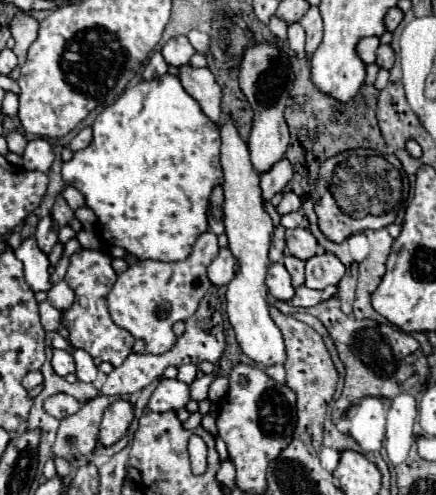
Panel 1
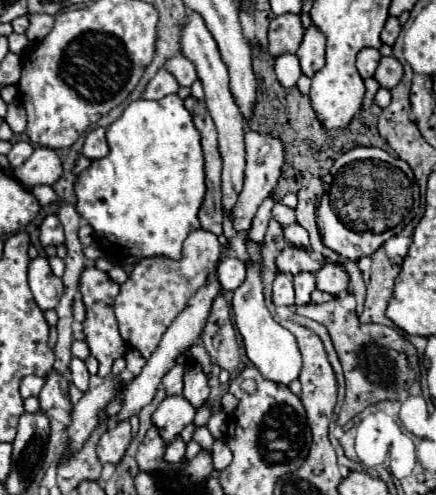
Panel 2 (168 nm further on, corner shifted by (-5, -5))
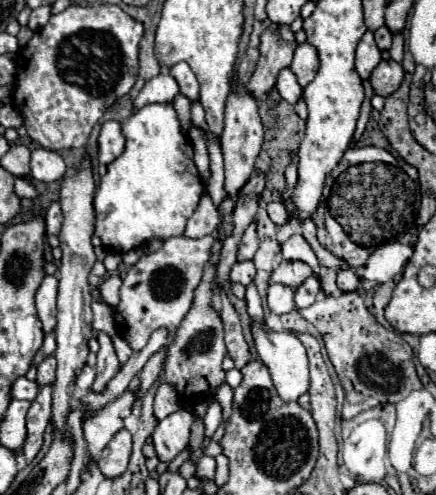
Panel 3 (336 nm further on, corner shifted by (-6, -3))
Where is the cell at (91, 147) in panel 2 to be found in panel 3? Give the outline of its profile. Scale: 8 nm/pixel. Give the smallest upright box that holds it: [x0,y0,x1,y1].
[98,120,124,164]

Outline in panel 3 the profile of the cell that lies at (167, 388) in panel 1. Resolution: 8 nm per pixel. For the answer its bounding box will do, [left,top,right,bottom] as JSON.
[152,408,194,464]

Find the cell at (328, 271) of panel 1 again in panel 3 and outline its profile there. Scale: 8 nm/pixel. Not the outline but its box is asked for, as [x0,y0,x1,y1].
[338,268,360,292]

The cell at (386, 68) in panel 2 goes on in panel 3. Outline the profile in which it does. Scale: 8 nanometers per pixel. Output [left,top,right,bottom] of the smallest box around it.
[370,60,404,96]

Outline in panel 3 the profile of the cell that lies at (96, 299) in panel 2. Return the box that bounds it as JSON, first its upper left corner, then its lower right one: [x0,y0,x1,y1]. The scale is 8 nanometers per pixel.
[92,332,120,392]

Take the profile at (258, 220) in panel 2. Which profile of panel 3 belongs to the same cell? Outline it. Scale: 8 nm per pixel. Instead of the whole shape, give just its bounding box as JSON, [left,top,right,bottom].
[238,224,258,260]

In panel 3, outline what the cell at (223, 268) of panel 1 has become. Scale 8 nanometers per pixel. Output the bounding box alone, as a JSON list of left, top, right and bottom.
[230,262,256,286]

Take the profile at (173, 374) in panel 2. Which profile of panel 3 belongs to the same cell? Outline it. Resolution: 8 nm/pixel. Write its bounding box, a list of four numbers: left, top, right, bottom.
[154,382,182,420]

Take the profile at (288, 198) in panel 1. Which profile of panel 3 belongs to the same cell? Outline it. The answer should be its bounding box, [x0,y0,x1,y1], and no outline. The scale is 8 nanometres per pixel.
[266,202,288,226]

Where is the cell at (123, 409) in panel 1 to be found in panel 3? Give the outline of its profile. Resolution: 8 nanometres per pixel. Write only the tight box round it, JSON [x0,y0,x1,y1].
[98,430,132,478]

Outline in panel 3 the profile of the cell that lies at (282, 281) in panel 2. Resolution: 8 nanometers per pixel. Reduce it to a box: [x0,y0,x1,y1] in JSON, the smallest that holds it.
[268,284,296,314]

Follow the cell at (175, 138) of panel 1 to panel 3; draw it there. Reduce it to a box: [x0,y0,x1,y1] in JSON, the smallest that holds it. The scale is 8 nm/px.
[94,104,204,254]

